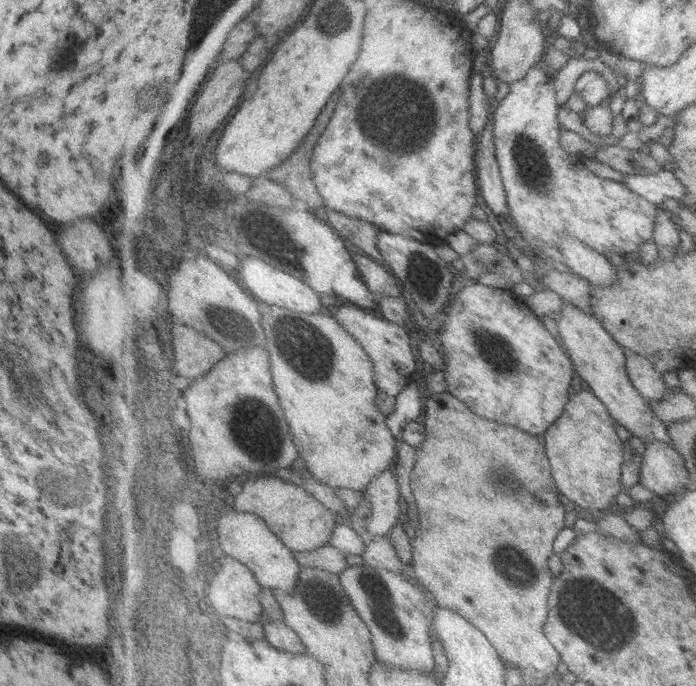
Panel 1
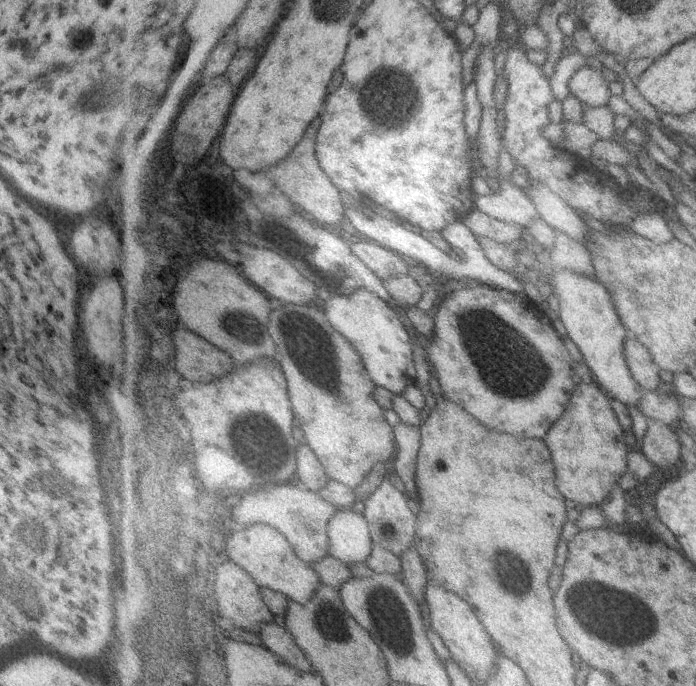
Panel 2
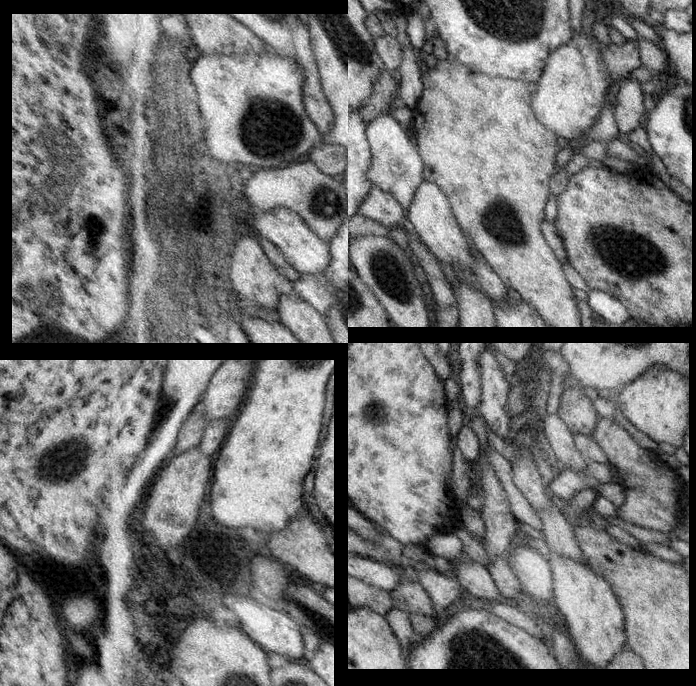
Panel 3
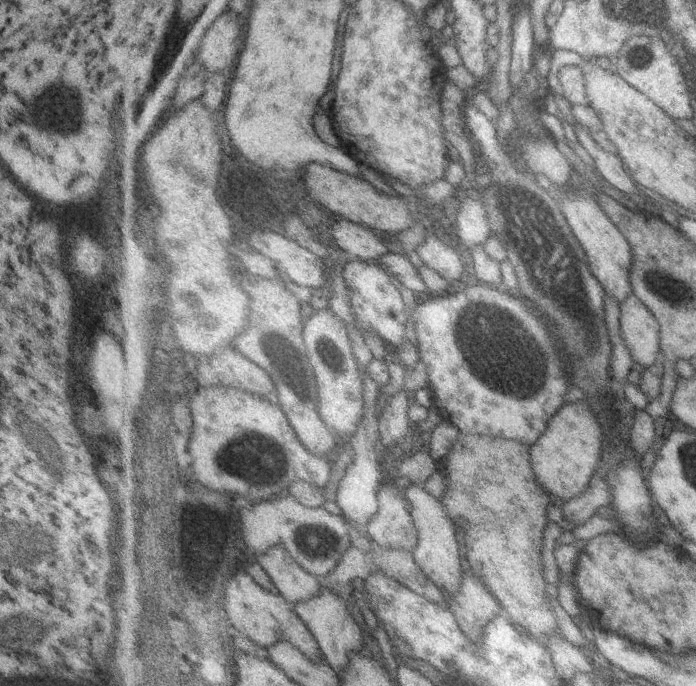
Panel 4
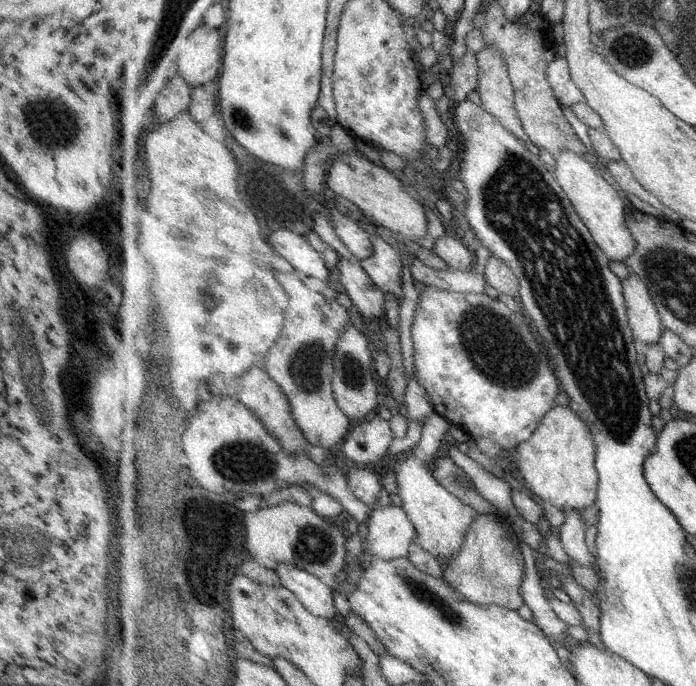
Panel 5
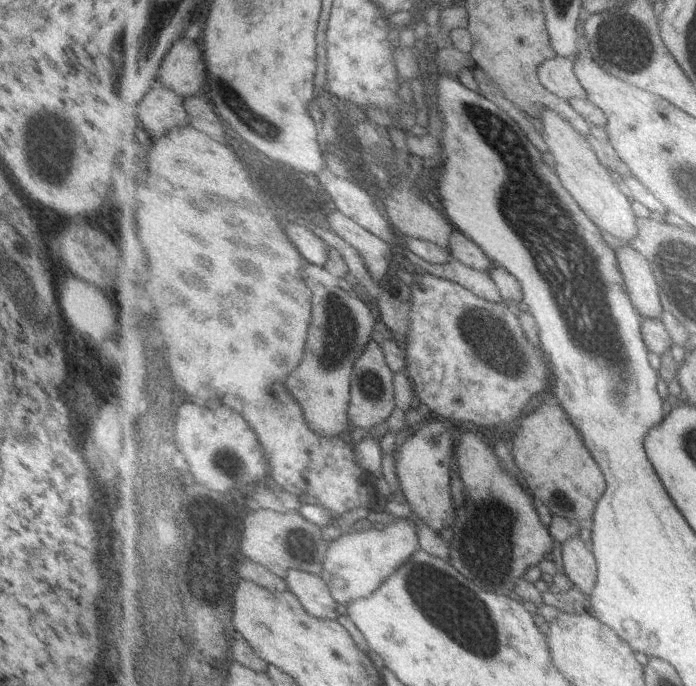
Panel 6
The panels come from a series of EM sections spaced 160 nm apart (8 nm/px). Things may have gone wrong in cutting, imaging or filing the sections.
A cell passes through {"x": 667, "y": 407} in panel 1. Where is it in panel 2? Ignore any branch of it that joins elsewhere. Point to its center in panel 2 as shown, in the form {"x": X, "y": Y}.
{"x": 667, "y": 409}

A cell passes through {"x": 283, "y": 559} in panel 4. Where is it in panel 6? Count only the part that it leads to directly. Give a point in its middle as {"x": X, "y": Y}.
{"x": 315, "y": 592}

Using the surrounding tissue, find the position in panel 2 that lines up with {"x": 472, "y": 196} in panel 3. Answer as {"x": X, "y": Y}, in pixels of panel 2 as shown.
{"x": 476, "y": 555}

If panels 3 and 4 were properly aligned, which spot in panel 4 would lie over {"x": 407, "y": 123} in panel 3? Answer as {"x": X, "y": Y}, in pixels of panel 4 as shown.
{"x": 411, "y": 482}

